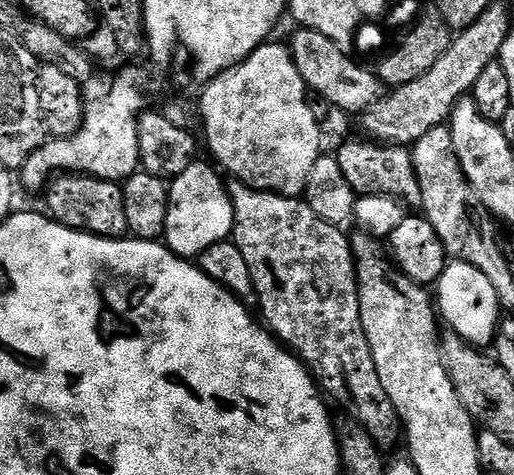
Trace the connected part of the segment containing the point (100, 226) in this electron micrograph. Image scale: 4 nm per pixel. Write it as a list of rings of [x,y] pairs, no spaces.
[[[64,173],[49,182],[47,195],[47,214],[64,227],[84,231],[87,235],[100,235],[103,239],[122,239],[129,234],[124,189],[119,182],[96,179],[92,175]]]

